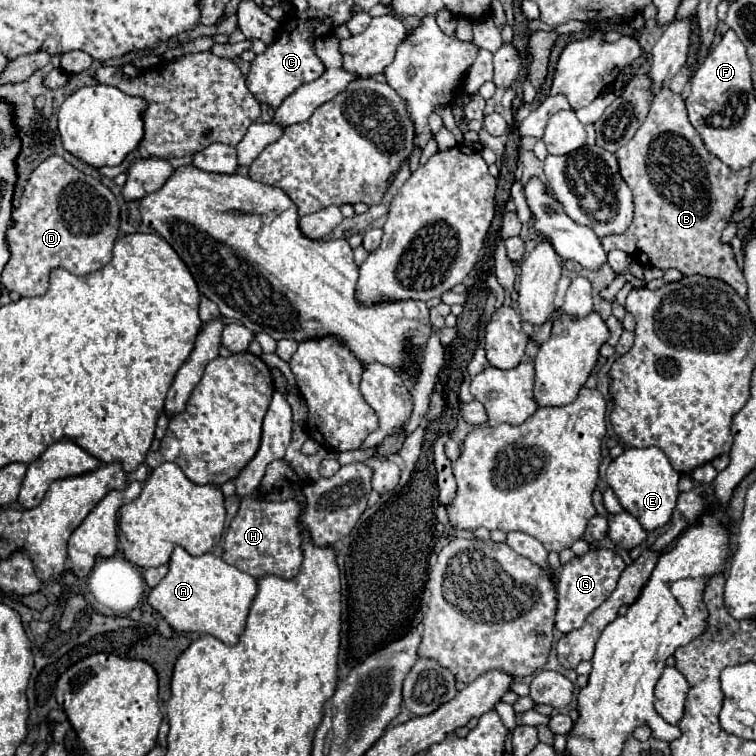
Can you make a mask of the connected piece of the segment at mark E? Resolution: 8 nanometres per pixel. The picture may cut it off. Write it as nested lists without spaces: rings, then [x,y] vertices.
[[[657,447],[645,449],[625,449],[617,459],[607,467],[607,483],[615,491],[619,503],[627,513],[637,517],[645,531],[663,527],[677,505],[679,495],[679,473],[671,467],[665,453]]]

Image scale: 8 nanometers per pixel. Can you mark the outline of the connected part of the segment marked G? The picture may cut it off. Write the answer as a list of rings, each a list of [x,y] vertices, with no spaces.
[[[591,549],[583,557],[573,557],[573,561],[565,563],[557,575],[559,577],[559,583],[557,583],[559,607],[557,607],[555,627],[561,633],[579,629],[589,617],[589,613],[597,609],[613,593],[623,569],[625,569],[623,559],[611,549]]]

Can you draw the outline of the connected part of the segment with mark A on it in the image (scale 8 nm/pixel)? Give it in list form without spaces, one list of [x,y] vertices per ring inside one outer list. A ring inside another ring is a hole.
[[[175,547],[171,561],[169,561],[169,573],[157,587],[151,589],[151,593],[147,595],[147,601],[155,611],[161,613],[161,617],[173,627],[173,631],[177,631],[177,633],[209,633],[227,645],[235,645],[239,641],[239,637],[243,635],[247,613],[249,613],[255,593],[257,593],[257,579],[239,571],[233,565],[227,565],[221,557],[217,557],[213,553],[193,557],[183,547]]]

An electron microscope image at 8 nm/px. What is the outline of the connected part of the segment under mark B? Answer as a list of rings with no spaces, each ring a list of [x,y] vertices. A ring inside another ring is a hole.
[[[665,85],[653,99],[651,109],[643,125],[637,129],[635,137],[623,145],[617,153],[619,173],[633,191],[633,223],[629,229],[621,235],[603,237],[601,245],[609,253],[613,249],[621,249],[627,255],[631,255],[635,261],[639,261],[645,267],[657,267],[667,271],[669,267],[679,269],[683,275],[703,275],[703,277],[715,277],[731,285],[741,297],[747,295],[745,277],[735,261],[735,253],[729,243],[721,241],[721,233],[731,223],[735,203],[745,195],[747,183],[751,179],[749,169],[731,171],[727,165],[723,165],[715,155],[711,155],[695,127],[691,125],[687,117],[687,107],[681,95],[671,93],[671,89]]]

